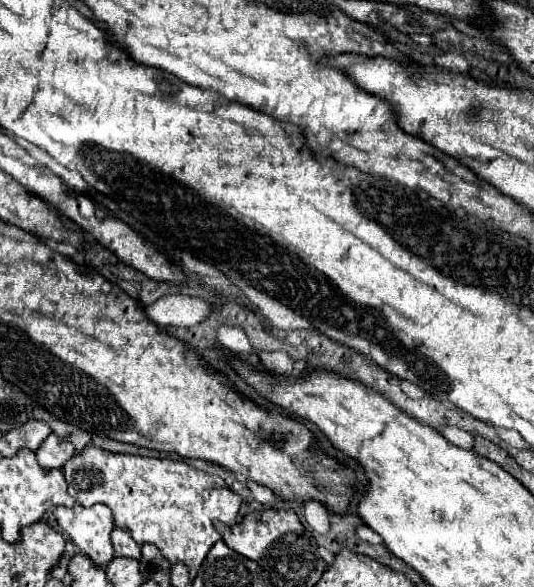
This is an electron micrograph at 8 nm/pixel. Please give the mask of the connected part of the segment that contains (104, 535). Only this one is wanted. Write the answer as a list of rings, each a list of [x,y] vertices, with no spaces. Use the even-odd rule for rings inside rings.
[[[95,504],[91,508],[73,506],[73,508],[55,508],[55,520],[59,528],[79,546],[83,554],[87,554],[97,566],[107,566],[113,560],[111,546],[111,530],[113,514],[105,504]]]

